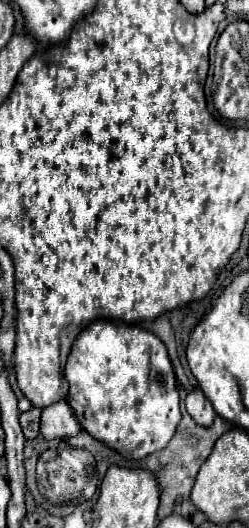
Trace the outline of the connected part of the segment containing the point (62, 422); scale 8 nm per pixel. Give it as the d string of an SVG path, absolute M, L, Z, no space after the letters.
M57 402L43 410L41 414L41 434L45 440L55 438L69 438L79 434L81 426L75 420L75 414L71 412L67 402Z

